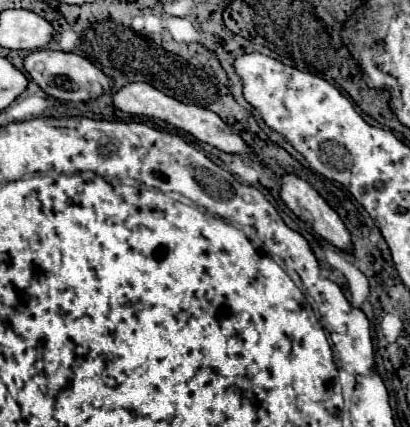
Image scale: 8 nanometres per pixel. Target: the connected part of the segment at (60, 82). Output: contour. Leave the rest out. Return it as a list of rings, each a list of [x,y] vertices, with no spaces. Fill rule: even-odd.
[[[36,50],[24,58],[24,70],[30,78],[52,98],[66,100],[66,102],[86,102],[102,96],[108,92],[110,80],[86,58],[70,54],[70,52],[54,52],[54,50]]]

